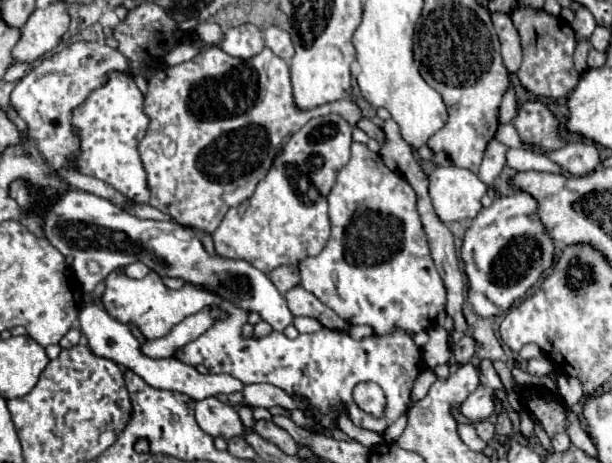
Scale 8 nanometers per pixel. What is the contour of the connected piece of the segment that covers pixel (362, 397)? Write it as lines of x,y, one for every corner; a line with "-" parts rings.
358,383
354,387
354,401
358,403
360,409
364,409
374,417
380,417
386,409
384,393
376,383

